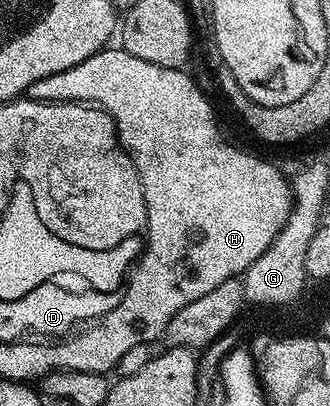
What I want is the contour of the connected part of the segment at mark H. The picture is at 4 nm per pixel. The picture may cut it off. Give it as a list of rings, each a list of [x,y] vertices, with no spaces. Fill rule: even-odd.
[[[106,46],[100,52],[91,54],[91,58],[79,62],[79,66],[71,66],[71,70],[63,70],[59,74],[50,74],[48,78],[39,78],[39,82],[31,82],[31,86],[27,86],[24,99],[35,102],[68,100],[78,104],[91,104],[104,110],[113,119],[113,123],[117,125],[117,136],[121,139],[121,147],[129,153],[129,157],[133,159],[135,170],[139,174],[139,182],[143,186],[149,219],[153,220],[153,240],[149,240],[149,256],[145,256],[145,264],[141,264],[141,268],[137,268],[137,276],[133,276],[133,288],[129,288],[129,297],[115,312],[117,322],[125,322],[125,326],[117,328],[115,330],[117,336],[111,338],[109,342],[105,342],[95,354],[89,354],[87,360],[81,360],[81,362],[71,360],[69,364],[63,364],[63,366],[59,364],[59,372],[112,373],[117,367],[119,358],[123,358],[123,354],[127,354],[127,350],[131,350],[131,346],[152,345],[153,339],[156,336],[158,339],[164,333],[167,322],[171,322],[171,318],[175,314],[179,314],[179,310],[183,310],[183,306],[191,306],[191,302],[195,302],[195,298],[203,298],[203,294],[215,290],[215,286],[219,286],[219,282],[227,282],[244,274],[251,266],[251,262],[255,262],[255,258],[259,258],[259,254],[263,254],[267,250],[267,246],[271,246],[271,242],[275,242],[279,230],[283,230],[289,213],[293,211],[293,190],[287,176],[285,180],[284,174],[275,165],[268,164],[267,161],[260,160],[259,157],[252,156],[249,152],[240,152],[235,145],[228,144],[221,137],[208,98],[201,93],[200,86],[187,73],[188,71],[180,68],[164,68],[163,66],[155,66],[151,62],[143,62],[143,58],[135,58],[120,46]]]

